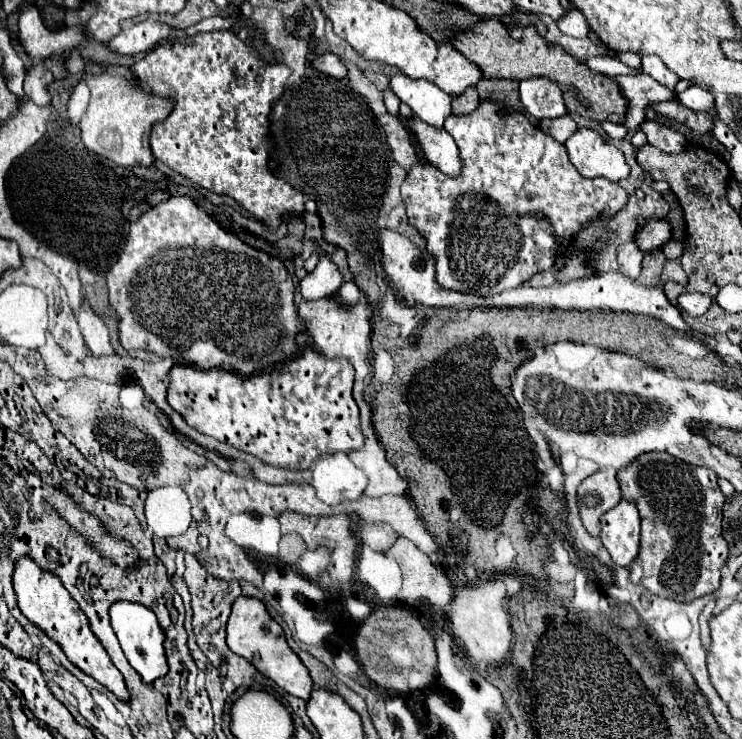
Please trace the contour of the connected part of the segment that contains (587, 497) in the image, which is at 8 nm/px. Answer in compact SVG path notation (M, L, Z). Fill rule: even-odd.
M603 469L589 475L577 487L577 505L583 527L589 535L599 537L599 517L621 501L621 491L613 469Z

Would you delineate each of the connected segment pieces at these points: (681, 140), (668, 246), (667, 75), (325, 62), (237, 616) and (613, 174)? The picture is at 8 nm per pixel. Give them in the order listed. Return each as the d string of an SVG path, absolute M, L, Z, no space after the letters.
M655 121L641 123L641 129L647 135L647 141L665 153L681 153L681 149L685 149L687 145L687 139L683 133L673 131L661 123L655 123Z
M669 241L661 247L661 253L665 255L665 259L677 259L681 257L681 247L683 247L683 241Z
M643 57L643 73L651 75L655 81L659 81L665 87L675 87L675 83L679 81L679 77L657 57Z
M323 53L321 57L317 57L313 61L313 65L315 65L315 69L319 69L325 75L331 75L337 79L347 77L347 67L343 65L343 61L335 53Z
M237 597L231 607L231 615L227 621L227 645L233 653L245 657L251 665L255 665L257 671L261 671L265 677L273 679L283 691L309 699L309 693L313 689L313 681L309 677L309 669L303 665L297 653L287 645L285 633L279 627L277 621L267 613L265 605L255 597Z
M577 129L565 141L565 149L569 161L583 177L605 177L609 181L621 181L629 177L629 165L623 151L607 143L593 129Z

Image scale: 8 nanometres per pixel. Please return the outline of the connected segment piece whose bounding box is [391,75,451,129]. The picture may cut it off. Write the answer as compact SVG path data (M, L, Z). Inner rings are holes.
M391 75L391 89L403 103L407 103L413 109L415 117L425 119L433 127L441 129L443 121L451 115L451 97L429 81L417 81L417 79L411 79L407 75Z

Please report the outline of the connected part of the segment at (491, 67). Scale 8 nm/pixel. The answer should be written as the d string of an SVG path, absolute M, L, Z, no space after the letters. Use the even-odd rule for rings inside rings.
M485 19L481 21L481 25L475 25L473 29L469 29L469 33L461 33L461 37L457 37L457 49L469 61L481 67L483 77L505 77L505 79L517 79L517 81L529 79L529 77L549 77L563 91L563 99L569 113L577 113L597 123L625 121L629 101L625 101L625 95L621 95L621 87L617 85L617 81L589 69L585 61L575 59L561 45L549 43L531 25L523 29L521 39L513 39L511 31L505 27L501 19Z

